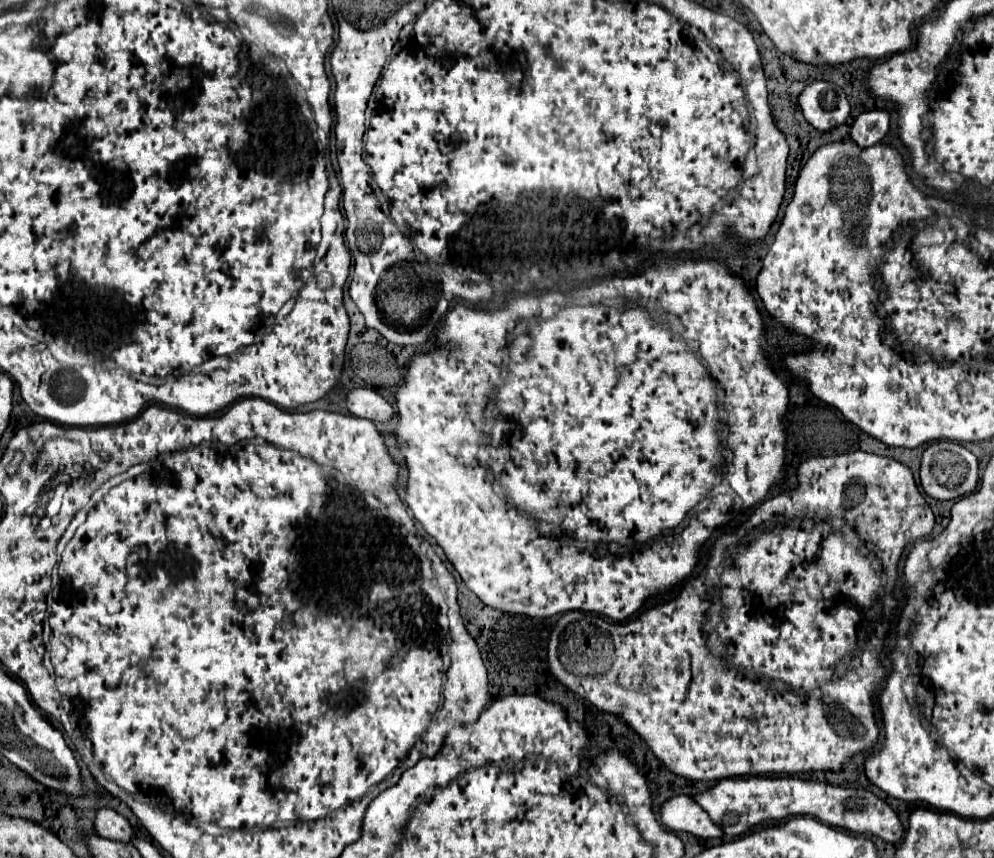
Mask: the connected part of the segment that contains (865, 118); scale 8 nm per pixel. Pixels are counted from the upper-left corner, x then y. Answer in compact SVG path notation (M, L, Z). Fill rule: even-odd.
M871 110L863 112L849 130L851 142L855 142L859 148L875 146L889 130L889 116L883 110Z

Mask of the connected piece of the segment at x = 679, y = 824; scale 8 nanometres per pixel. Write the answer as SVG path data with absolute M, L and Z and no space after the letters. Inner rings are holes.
M673 796L661 804L661 824L675 832L687 832L697 838L719 838L723 832L705 816L705 810L689 796Z

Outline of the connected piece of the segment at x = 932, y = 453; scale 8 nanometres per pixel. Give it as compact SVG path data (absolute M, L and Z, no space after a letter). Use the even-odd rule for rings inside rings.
M939 440L925 448L921 458L921 486L937 500L955 500L975 490L977 486L977 458L961 444L951 440Z

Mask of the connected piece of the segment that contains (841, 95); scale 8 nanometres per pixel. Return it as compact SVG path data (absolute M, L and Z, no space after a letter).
M833 82L809 84L799 96L799 106L805 120L821 132L843 124L851 112L843 88Z

